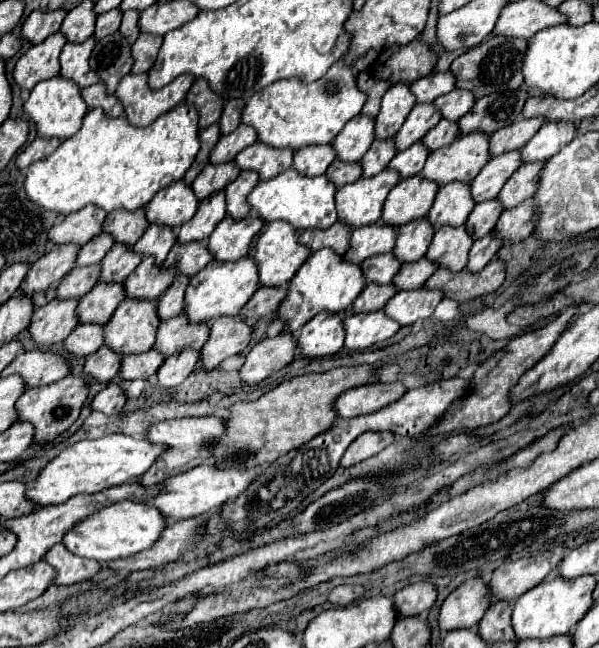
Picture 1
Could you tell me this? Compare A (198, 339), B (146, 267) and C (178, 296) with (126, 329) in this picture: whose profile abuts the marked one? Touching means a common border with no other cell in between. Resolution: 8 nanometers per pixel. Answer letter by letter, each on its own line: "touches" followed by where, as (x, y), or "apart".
A: touches (156, 334)
B: touches (142, 298)
C: touches (157, 311)

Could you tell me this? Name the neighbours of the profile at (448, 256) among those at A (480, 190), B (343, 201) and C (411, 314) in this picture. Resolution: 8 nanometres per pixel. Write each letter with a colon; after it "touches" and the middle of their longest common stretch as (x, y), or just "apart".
A: apart
B: apart
C: apart

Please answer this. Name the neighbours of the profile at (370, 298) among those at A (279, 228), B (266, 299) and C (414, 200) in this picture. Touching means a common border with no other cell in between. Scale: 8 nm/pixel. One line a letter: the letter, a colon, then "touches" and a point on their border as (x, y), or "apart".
A: apart
B: apart
C: apart

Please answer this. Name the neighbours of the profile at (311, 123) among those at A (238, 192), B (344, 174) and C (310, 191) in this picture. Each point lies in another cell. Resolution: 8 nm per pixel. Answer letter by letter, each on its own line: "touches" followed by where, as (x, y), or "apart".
A: apart
B: apart
C: apart

